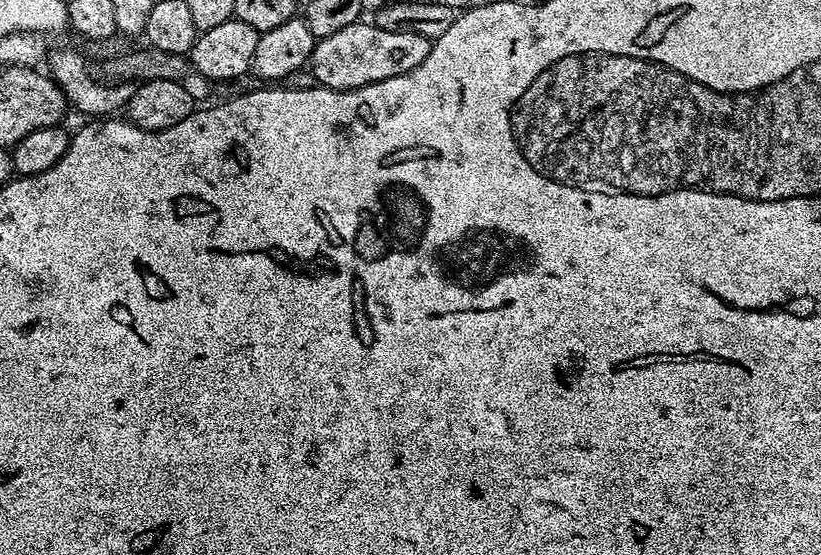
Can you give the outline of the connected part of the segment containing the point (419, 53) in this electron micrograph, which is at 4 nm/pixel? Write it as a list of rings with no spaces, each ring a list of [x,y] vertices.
[[[357,22],[338,30],[338,34],[321,36],[317,39],[310,69],[317,85],[321,88],[333,88],[336,92],[349,92],[398,74],[414,70],[430,54],[433,41],[422,34],[402,34],[376,27],[375,23]]]

